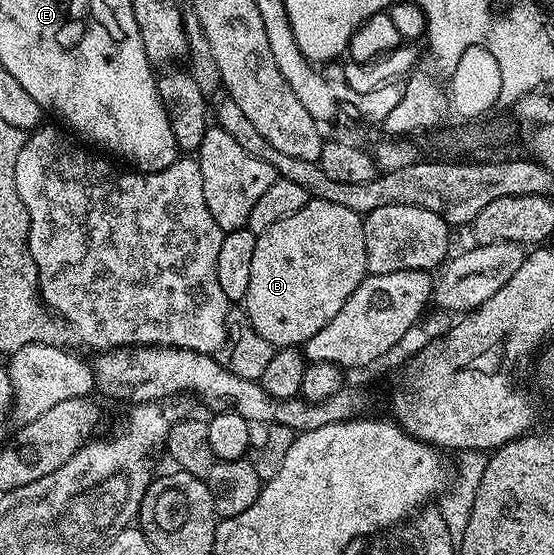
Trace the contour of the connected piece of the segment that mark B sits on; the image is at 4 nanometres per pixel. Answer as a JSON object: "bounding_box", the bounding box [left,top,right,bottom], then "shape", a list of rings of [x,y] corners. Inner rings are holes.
{"bounding_box":[244,198,366,348],"shape":[[[311,198],[300,212],[276,220],[272,228],[258,234],[244,309],[252,328],[268,344],[302,348],[344,308],[348,296],[366,277],[363,215],[341,204]]]}

